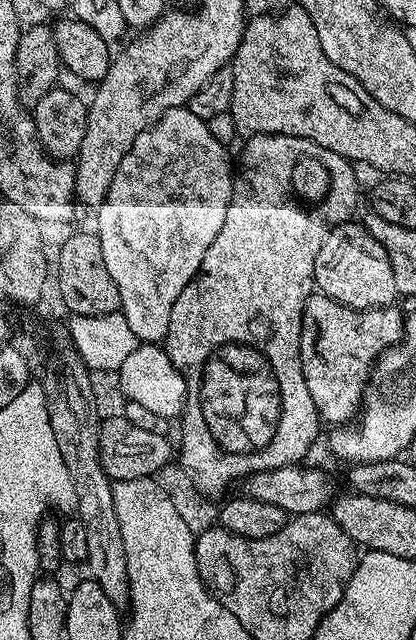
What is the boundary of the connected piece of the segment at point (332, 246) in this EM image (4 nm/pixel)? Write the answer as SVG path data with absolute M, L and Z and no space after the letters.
M354 223L336 226L328 238L324 238L324 246L320 246L314 259L314 283L317 291L349 308L365 310L391 307L399 299L396 277L392 275L392 262L388 262L384 246L372 238L365 223Z

